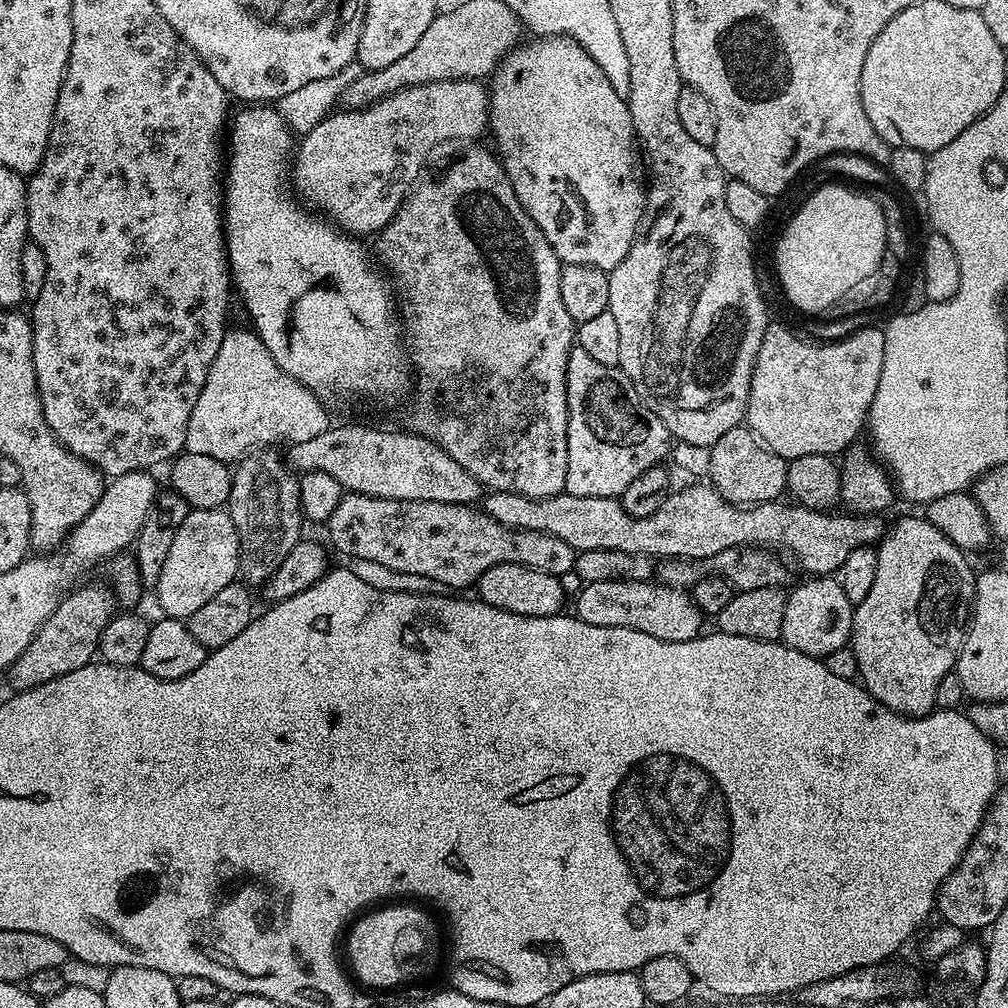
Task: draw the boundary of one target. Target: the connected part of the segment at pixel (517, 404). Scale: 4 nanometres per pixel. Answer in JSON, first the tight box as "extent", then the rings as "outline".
{"extent":[375,146,574,500],"outline":[[[472,146],[468,156],[460,156],[444,172],[441,180],[417,187],[400,205],[396,216],[375,237],[379,263],[390,273],[398,289],[398,316],[402,321],[402,336],[410,353],[410,364],[414,369],[414,391],[412,405],[408,408],[407,427],[417,436],[433,440],[458,466],[470,470],[474,478],[493,492],[513,492],[531,500],[545,500],[564,491],[566,466],[568,465],[568,403],[566,402],[566,366],[574,347],[574,321],[562,303],[558,278],[562,267],[554,254],[550,242],[538,230],[538,226],[526,214],[510,178],[506,174],[499,155],[495,151]]]}

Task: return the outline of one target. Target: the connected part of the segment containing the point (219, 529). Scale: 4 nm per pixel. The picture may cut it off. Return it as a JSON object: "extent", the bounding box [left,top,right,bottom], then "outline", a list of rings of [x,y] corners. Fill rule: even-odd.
{"extent":[154,508,240,621],"outline":[[[193,508],[186,522],[178,526],[178,534],[166,553],[166,562],[154,586],[156,600],[165,617],[187,621],[197,610],[206,606],[218,590],[230,586],[240,571],[238,530],[224,508]]]}

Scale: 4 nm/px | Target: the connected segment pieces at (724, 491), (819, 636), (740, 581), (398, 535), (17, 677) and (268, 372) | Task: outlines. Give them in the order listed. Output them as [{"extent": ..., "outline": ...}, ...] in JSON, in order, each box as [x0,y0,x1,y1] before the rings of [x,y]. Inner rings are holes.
[{"extent":[707,426,788,506],"outline":[[[747,426],[726,430],[710,448],[710,470],[707,474],[713,488],[726,502],[737,506],[766,504],[781,499],[788,486],[788,466],[785,460]]]},{"extent":[780,575,854,658],"outline":[[[831,575],[804,578],[793,592],[787,593],[786,614],[782,614],[780,640],[788,647],[807,656],[823,658],[834,650],[845,647],[852,638],[852,613],[854,606],[846,598],[839,579]]]},{"extent":[659,546,788,592],"outline":[[[740,546],[722,550],[722,554],[714,554],[705,560],[686,560],[683,558],[668,558],[659,565],[659,583],[671,588],[691,590],[695,584],[702,582],[707,576],[721,576],[729,581],[733,589],[745,592],[759,588],[775,588],[784,586],[788,580],[788,568],[783,564],[777,553],[755,546]],[[660,574],[660,576],[659,576]]]},{"extent":[326,492,577,590],"outline":[[[349,492],[338,502],[338,506],[334,506],[334,514],[330,514],[330,518],[326,522],[328,528],[328,536],[332,539],[332,544],[347,558],[367,558],[369,562],[378,562],[382,566],[390,566],[390,570],[402,570],[406,574],[422,574],[431,580],[437,580],[445,589],[456,590],[452,588],[468,588],[471,589],[476,581],[480,579],[480,575],[486,570],[490,570],[490,566],[498,566],[499,564],[521,564],[527,568],[534,570],[542,570],[546,574],[554,574],[561,578],[567,577],[573,571],[575,566],[577,551],[571,548],[566,542],[562,542],[562,538],[558,538],[549,532],[531,532],[525,528],[511,528],[504,526],[502,522],[498,522],[494,518],[490,518],[488,513],[476,506],[467,504],[447,504],[446,502],[426,502],[425,500],[391,500],[390,498],[374,498],[366,494],[358,494],[357,492]]]},{"extent":[6,584,118,689],"outline":[[[88,584],[85,588],[79,588],[69,591],[61,599],[54,614],[50,614],[50,618],[42,622],[38,634],[34,634],[30,646],[26,646],[26,650],[22,650],[22,654],[18,654],[15,662],[7,668],[6,676],[13,689],[42,686],[42,682],[50,682],[62,674],[70,674],[70,670],[93,663],[100,646],[100,629],[105,628],[112,619],[112,606],[116,606],[118,601],[111,587]]]},{"extent":[184,328,330,462],"outline":[[[245,328],[225,331],[222,346],[218,346],[218,354],[206,374],[206,386],[202,386],[202,394],[198,394],[198,402],[194,402],[194,410],[186,426],[184,451],[190,454],[210,454],[210,458],[236,462],[249,452],[276,446],[279,440],[285,440],[285,445],[291,446],[307,442],[309,438],[318,438],[318,434],[330,427],[325,401],[302,386],[302,382],[290,378],[290,374],[270,358],[270,350],[266,350],[255,331]]]}]

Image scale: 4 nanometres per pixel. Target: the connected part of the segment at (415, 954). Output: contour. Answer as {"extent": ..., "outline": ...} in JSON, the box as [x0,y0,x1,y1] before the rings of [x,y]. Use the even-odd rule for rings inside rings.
{"extent":[348,906,438,990],"outline":[[[392,906],[366,916],[361,915],[349,929],[348,956],[352,968],[359,980],[368,986],[380,988],[376,990],[390,990],[402,982],[422,975],[434,962],[438,948],[436,928],[431,918],[418,908],[412,906]]]}

